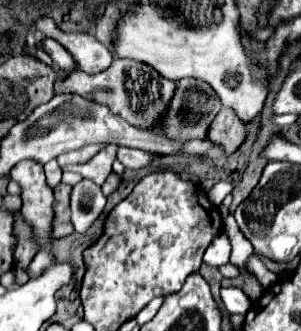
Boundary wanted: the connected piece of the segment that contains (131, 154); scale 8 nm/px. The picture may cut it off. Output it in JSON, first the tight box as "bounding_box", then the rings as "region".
{"bounding_box":[116,148,160,170],"region":[[[118,148],[118,152],[116,152],[116,160],[120,164],[124,164],[124,168],[130,168],[130,170],[146,168],[156,158],[160,158],[160,156],[152,156],[152,152],[136,150],[136,148]]]}

